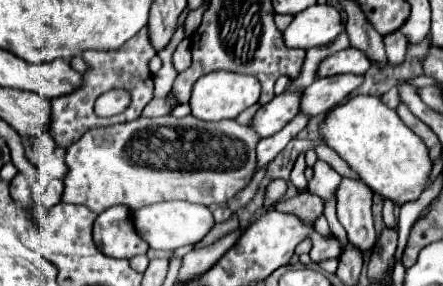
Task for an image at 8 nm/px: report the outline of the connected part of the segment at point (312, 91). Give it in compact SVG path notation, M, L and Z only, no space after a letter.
M356 74L316 78L314 84L310 84L302 92L300 114L306 114L310 118L324 114L332 106L342 102L348 94L352 94L360 84L362 84L362 76L356 76Z

